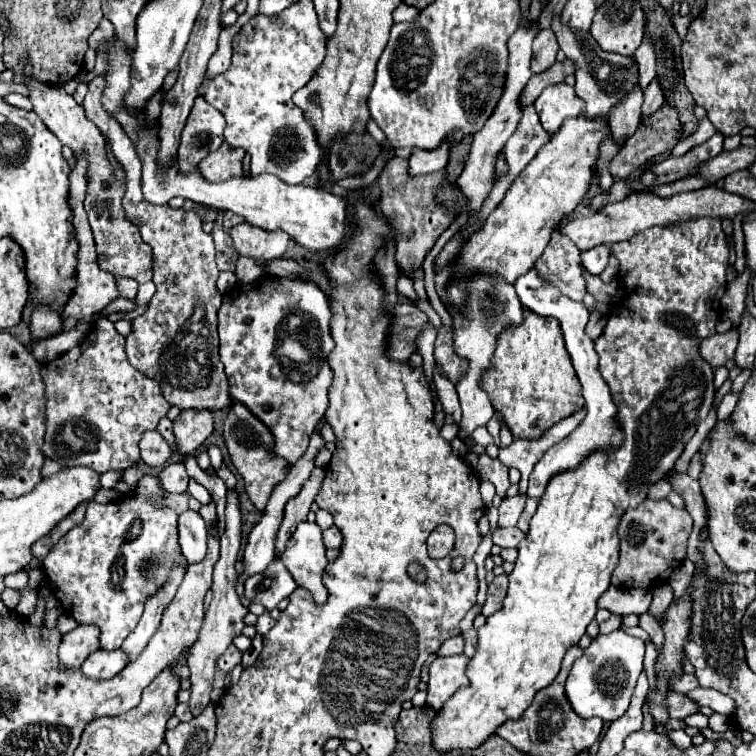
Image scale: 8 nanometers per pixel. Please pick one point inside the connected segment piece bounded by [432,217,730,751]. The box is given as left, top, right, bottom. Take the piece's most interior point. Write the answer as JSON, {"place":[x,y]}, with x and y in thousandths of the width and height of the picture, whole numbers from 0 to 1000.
{"place":[892,366]}

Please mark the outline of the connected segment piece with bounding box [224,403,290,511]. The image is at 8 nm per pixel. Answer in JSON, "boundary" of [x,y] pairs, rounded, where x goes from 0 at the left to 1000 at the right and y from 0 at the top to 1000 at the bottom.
{"boundary":[[[310,533],[307,536],[307,541],[304,541],[304,546],[302,546],[299,557],[296,557],[296,581],[299,581],[299,591],[302,591],[302,599],[307,604],[310,618],[323,634],[325,652],[328,652],[331,663],[336,665],[336,671],[341,676],[349,676],[362,644],[368,642],[368,636],[373,636],[381,628],[384,612],[378,607],[362,602],[362,575],[320,533]]]}

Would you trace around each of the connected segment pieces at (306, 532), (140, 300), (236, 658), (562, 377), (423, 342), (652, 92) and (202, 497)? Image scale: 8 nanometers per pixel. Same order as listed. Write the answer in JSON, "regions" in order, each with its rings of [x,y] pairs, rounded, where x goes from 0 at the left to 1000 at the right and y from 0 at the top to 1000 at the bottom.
{"regions":[[[[397,692],[368,739],[373,739],[394,776],[413,784],[418,800],[431,798],[434,782],[426,766],[437,742],[431,739],[431,721],[426,718],[426,700],[421,692]]],[[[196,372],[196,374],[190,374],[190,377],[185,377],[185,382],[183,382],[183,390],[180,390],[180,403],[183,406],[190,406],[198,396],[201,396],[201,390],[206,386],[206,380],[201,372]]],[[[304,853],[304,856],[296,861],[296,866],[286,874],[286,880],[288,880],[294,888],[304,890],[317,874],[320,874],[320,861],[315,861],[315,856]]],[[[696,409],[693,425],[685,433],[675,430],[659,443],[651,480],[638,491],[635,512],[648,522],[653,541],[664,546],[677,575],[688,581],[712,581],[741,554],[772,538],[770,512],[759,496],[754,470],[749,470],[749,459],[743,459],[738,422],[717,422],[717,417],[706,417],[706,411]]],[[[566,425],[566,430],[563,430],[563,435],[558,438],[558,443],[553,443],[553,454],[550,454],[550,467],[556,467],[558,470],[558,475],[561,475],[561,483],[558,483],[558,488],[561,488],[561,496],[563,496],[563,504],[566,504],[566,509],[571,512],[571,493],[574,493],[574,448],[577,448],[577,435],[574,435],[574,430]]],[[[865,104],[865,107],[852,118],[849,152],[862,152],[876,136],[878,136],[878,131],[876,131],[876,115],[870,115],[870,104]]],[[[251,634],[251,642],[249,642],[249,652],[251,652],[257,660],[262,660],[267,668],[278,665],[278,652],[275,652],[275,647],[272,647],[270,642],[265,642],[259,634]]]]}

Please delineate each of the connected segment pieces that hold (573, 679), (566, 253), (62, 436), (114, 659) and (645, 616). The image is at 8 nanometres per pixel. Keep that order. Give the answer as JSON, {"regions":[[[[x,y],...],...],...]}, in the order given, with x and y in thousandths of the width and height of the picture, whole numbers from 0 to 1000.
{"regions":[[[[820,832],[783,845],[780,856],[772,858],[772,866],[759,874],[757,888],[749,898],[749,919],[751,927],[757,930],[757,938],[772,951],[794,948],[802,956],[823,948],[831,940],[841,898],[849,888],[849,874],[852,848]]],[[[741,300],[730,306],[728,321],[706,351],[714,369],[733,374],[759,398],[770,398],[775,388],[775,372],[767,361],[767,332],[759,321],[741,308]]],[[[130,422],[114,448],[101,459],[87,464],[74,478],[56,485],[56,501],[61,509],[61,589],[56,599],[63,607],[77,610],[82,618],[114,615],[127,626],[164,623],[185,607],[183,583],[193,567],[206,567],[209,554],[220,549],[222,530],[214,525],[209,507],[185,491],[180,491],[164,467],[164,446],[151,435],[143,422]]],[[[130,858],[108,877],[106,888],[122,898],[148,898],[151,893],[156,893],[164,885],[167,877],[169,872],[161,858],[153,858],[153,861]]],[[[849,811],[849,813],[847,813],[847,829],[860,840],[860,845],[862,845],[865,853],[868,853],[868,858],[873,858],[878,843],[876,843],[876,832],[873,832],[870,819],[865,819],[860,811]]]]}

